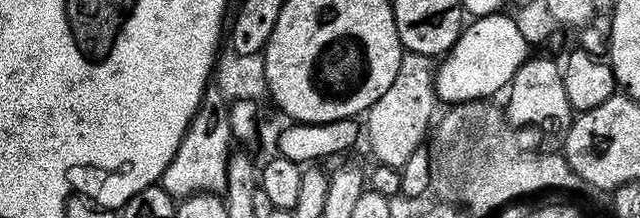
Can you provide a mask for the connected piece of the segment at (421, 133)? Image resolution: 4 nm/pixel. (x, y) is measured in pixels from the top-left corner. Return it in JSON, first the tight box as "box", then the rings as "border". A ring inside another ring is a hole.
{"box":[363,51,437,169],"border":[[[404,51],[401,58],[401,65],[397,70],[397,76],[394,77],[393,83],[390,84],[388,91],[375,101],[367,110],[363,118],[363,136],[369,144],[375,160],[382,166],[391,166],[400,169],[405,160],[412,155],[413,151],[420,149],[423,144],[422,140],[427,132],[429,132],[431,116],[437,105],[437,97],[435,95],[435,74],[437,64],[436,61],[427,56],[421,56],[420,53]]]}

